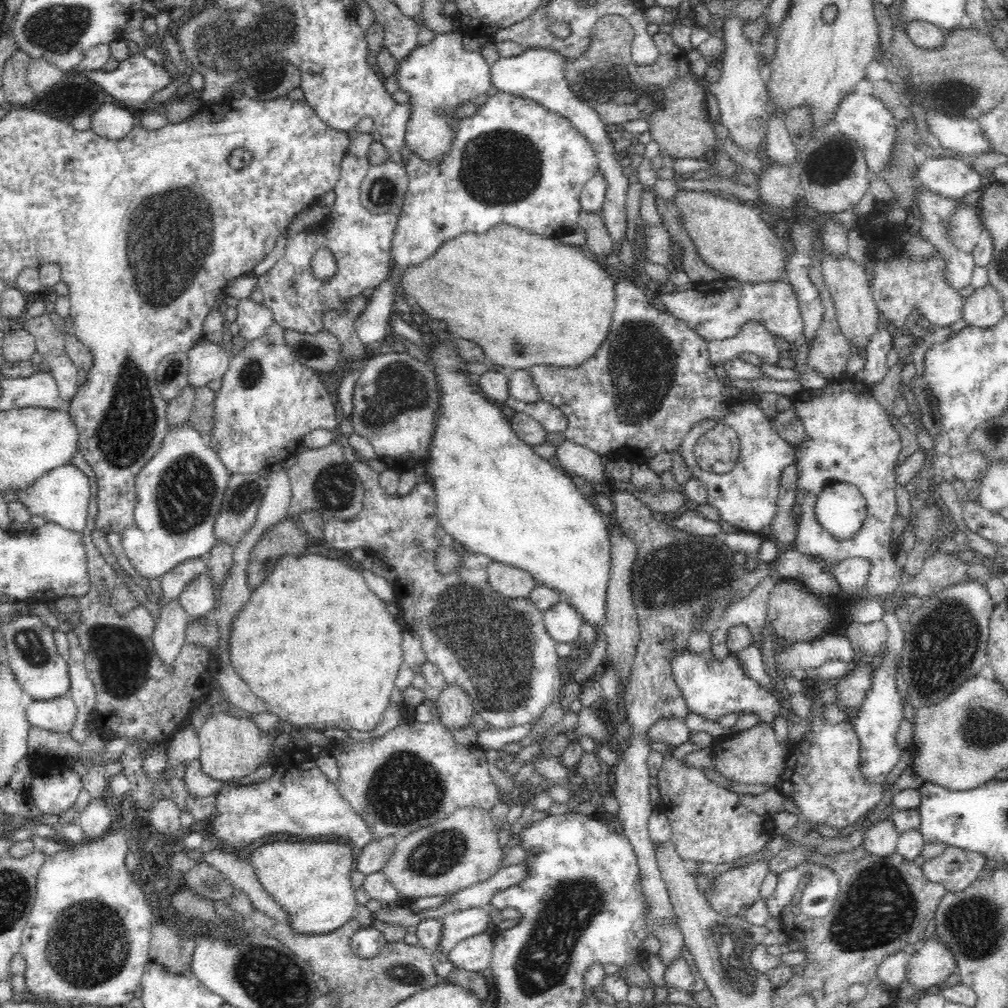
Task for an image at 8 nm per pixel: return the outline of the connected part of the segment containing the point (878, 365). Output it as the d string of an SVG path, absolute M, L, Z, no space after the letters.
M882 324L870 337L870 342L864 350L867 362L864 369L855 374L854 380L872 390L876 383L881 382L890 370L886 362L888 351L891 348L893 348L892 335L888 332L888 328Z

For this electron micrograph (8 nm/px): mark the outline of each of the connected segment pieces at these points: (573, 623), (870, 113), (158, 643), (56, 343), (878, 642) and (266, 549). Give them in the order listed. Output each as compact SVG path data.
M558 601L543 612L543 623L552 640L556 643L576 644L580 641L582 620L579 614L566 602Z
M859 87L846 93L839 100L834 112L834 120L839 127L839 132L844 136L856 141L865 156L870 172L881 176L891 159L893 146L896 138L897 120L891 110L878 97L870 96L861 92Z
M177 598L166 600L161 606L160 618L151 637L157 655L165 664L172 664L183 650L186 626L191 619Z
M45 312L23 321L23 328L35 336L35 350L43 357L42 367L55 379L62 400L72 400L80 388L79 369L68 358L63 341L65 331L53 324Z
M883 620L870 624L856 624L848 626L846 636L852 642L853 648L869 657L881 653L887 642L888 629Z
M289 514L282 522L270 526L254 545L247 568L250 588L258 588L270 576L271 568L282 556L306 554L307 536L296 527L292 515Z

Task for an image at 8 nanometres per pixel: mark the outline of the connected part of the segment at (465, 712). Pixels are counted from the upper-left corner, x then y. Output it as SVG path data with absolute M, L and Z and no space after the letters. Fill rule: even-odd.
M447 685L436 699L438 722L448 730L472 727L472 715L475 713L472 699L458 685Z

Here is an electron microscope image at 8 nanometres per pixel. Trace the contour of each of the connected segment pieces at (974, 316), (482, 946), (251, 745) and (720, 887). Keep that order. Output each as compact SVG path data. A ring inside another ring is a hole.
M988 282L984 287L976 288L969 297L964 298L962 318L964 318L968 325L985 329L992 328L1006 314L1002 298L1001 293Z
M486 930L482 934L459 940L447 952L447 957L462 970L482 972L490 966L493 948L493 932Z
M217 713L207 718L198 732L200 752L198 755L201 769L214 780L238 780L254 772L264 761L272 758L270 746L274 735L262 732L250 718L236 718L228 713Z
M757 860L753 864L746 867L736 867L724 874L718 874L716 880L714 880L714 892L706 894L706 901L710 903L710 907L714 911L724 914L726 917L736 916L736 914L744 914L745 908L750 908L758 900L761 899L760 888L766 877L767 873L770 871L771 860Z

